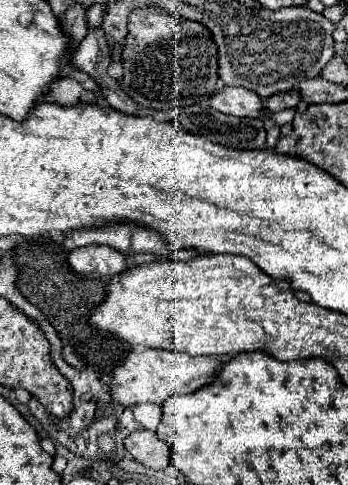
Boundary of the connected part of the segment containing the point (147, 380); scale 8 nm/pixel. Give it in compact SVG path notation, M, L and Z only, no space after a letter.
M143 350L143 352L131 352L125 358L125 364L117 366L111 376L111 398L117 400L123 406L133 406L139 402L155 402L163 404L169 396L177 394L189 394L197 388L209 384L215 376L215 370L221 366L215 358L195 358L185 352L173 352L173 350Z

